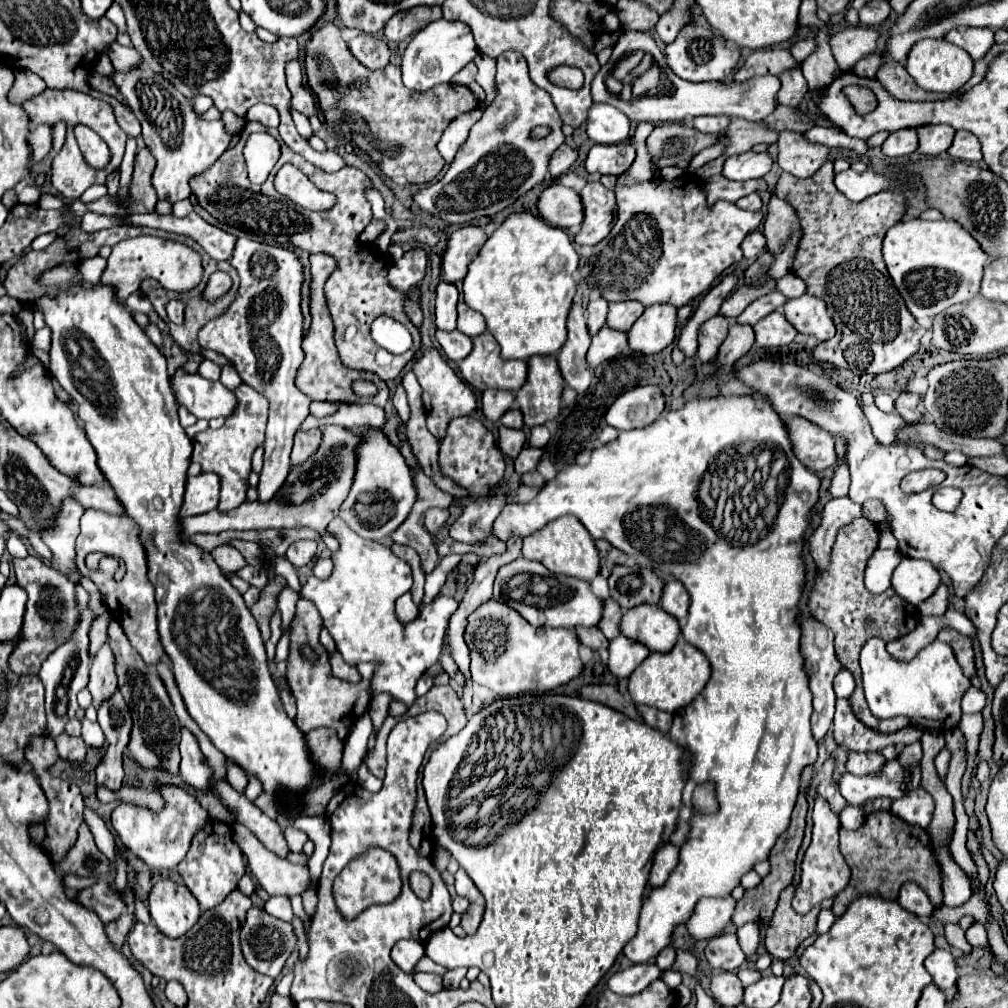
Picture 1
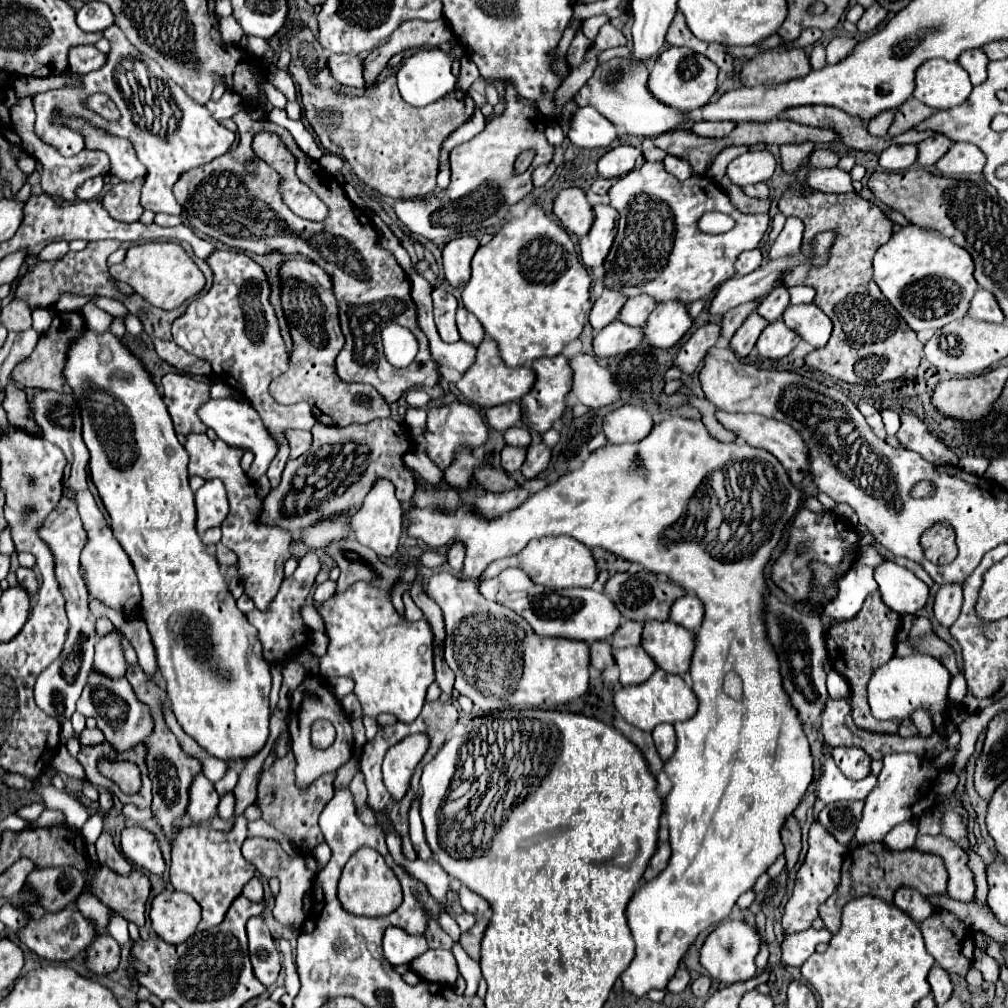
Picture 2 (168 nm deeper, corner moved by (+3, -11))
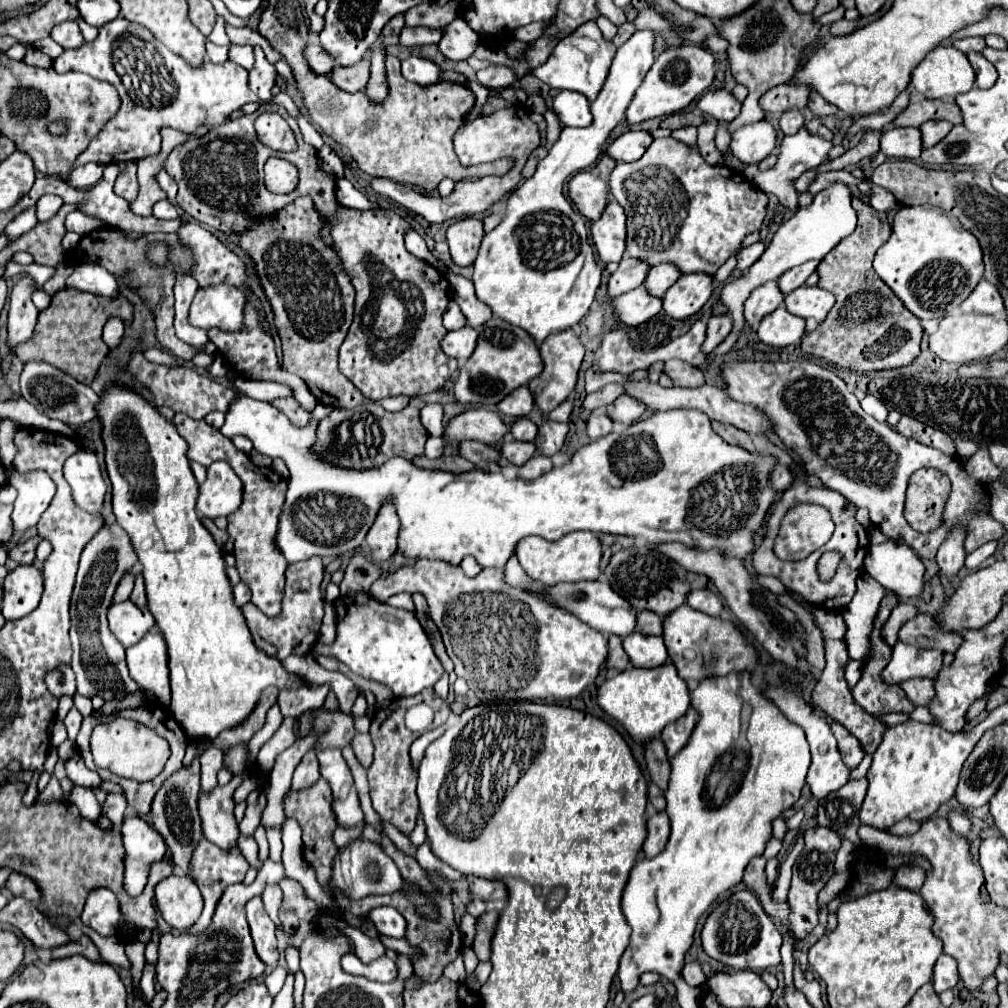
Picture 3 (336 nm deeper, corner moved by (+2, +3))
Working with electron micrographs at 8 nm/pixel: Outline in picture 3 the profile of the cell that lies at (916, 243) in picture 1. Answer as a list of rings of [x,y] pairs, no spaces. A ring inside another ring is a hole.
[[[900,207],[892,221],[890,239],[876,251],[874,269],[880,279],[900,297],[900,301],[910,309],[918,319],[942,319],[952,309],[960,307],[960,303],[974,291],[984,273],[982,249],[978,239],[962,229],[956,217],[948,217],[944,211],[936,207]]]

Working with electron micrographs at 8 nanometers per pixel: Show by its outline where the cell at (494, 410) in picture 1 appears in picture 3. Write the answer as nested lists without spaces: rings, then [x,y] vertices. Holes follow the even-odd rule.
[[[518,387],[514,389],[510,395],[506,395],[496,407],[500,413],[504,415],[512,415],[512,417],[526,417],[532,411],[534,399],[532,393],[528,391],[528,387]]]

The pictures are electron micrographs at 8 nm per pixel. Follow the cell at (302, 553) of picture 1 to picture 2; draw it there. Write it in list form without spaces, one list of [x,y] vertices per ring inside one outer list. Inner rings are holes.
[[[305,555],[301,561],[299,561],[299,567],[297,571],[291,575],[291,579],[285,579],[281,589],[279,589],[279,595],[275,597],[275,601],[271,603],[271,609],[269,611],[259,611],[259,609],[253,609],[251,613],[247,613],[247,621],[257,629],[259,633],[259,641],[261,641],[261,647],[263,647],[263,659],[267,663],[285,663],[289,661],[289,653],[293,649],[301,649],[307,645],[307,637],[309,637],[309,631],[301,619],[301,607],[305,605],[305,599],[307,595],[311,593],[313,585],[315,585],[315,577],[317,573],[321,571],[321,563],[319,563],[319,557],[317,555]]]

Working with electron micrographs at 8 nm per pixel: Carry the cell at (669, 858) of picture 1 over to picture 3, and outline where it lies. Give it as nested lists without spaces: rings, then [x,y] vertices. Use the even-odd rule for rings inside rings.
[[[656,813],[648,819],[648,837],[644,841],[644,853],[648,859],[656,857],[668,843],[670,837],[670,823],[666,813]]]

